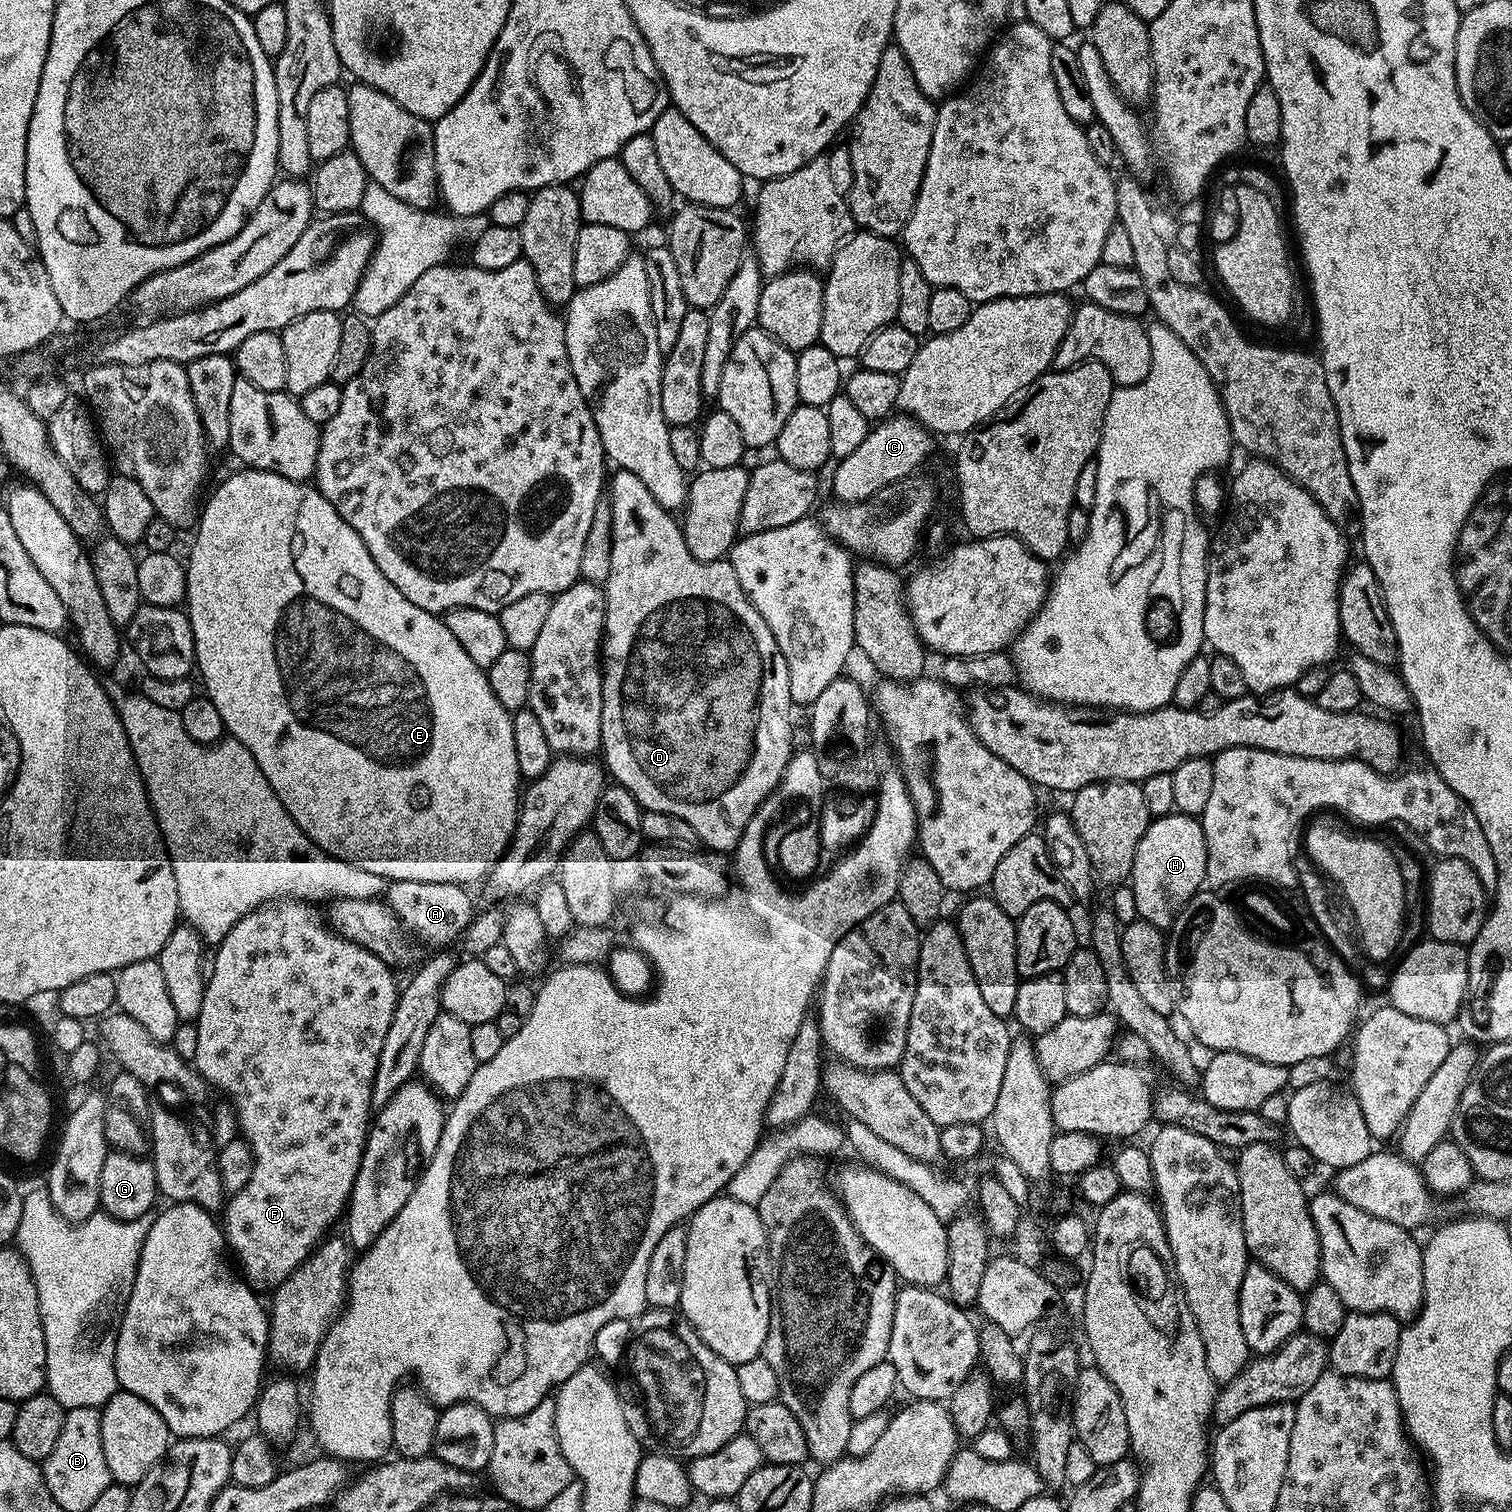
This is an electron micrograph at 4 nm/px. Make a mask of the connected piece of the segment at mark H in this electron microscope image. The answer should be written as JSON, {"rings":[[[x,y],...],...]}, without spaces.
{"rings":[[[1177,811],[1155,817],[1149,823],[1146,834],[1142,834],[1138,850],[1134,850],[1130,887],[1134,903],[1138,906],[1139,919],[1161,930],[1171,929],[1173,920],[1183,910],[1184,904],[1205,887],[1205,874],[1206,838],[1199,819]]]}

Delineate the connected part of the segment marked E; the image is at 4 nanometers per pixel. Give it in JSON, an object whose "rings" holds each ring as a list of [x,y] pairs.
{"rings":[[[245,467],[240,471],[244,472],[236,472],[233,476],[226,477],[213,490],[212,497],[208,501],[206,501],[207,499],[203,501],[202,511],[198,516],[198,527],[195,529],[195,532],[197,531],[196,541],[192,544],[192,553],[186,556],[188,569],[186,611],[194,634],[194,650],[196,651],[194,668],[197,673],[200,671],[200,680],[204,683],[203,695],[208,696],[210,702],[214,702],[214,706],[218,709],[218,714],[222,714],[222,722],[227,735],[242,742],[242,746],[246,746],[246,750],[250,750],[250,754],[254,754],[254,762],[258,762],[258,770],[262,770],[262,774],[266,774],[266,782],[270,782],[270,790],[274,790],[274,794],[278,794],[278,802],[282,802],[282,806],[286,806],[290,818],[294,818],[294,822],[298,822],[302,831],[324,852],[329,852],[331,856],[342,862],[362,866],[362,870],[370,870],[370,874],[382,874],[382,878],[389,882],[409,880],[410,882],[450,882],[451,884],[472,886],[472,883],[475,885],[477,882],[483,881],[484,877],[491,872],[493,864],[504,855],[508,845],[511,844],[512,834],[516,831],[516,815],[520,813],[522,777],[518,770],[518,754],[514,754],[512,713],[504,709],[502,702],[498,702],[498,698],[494,698],[494,690],[490,690],[487,671],[479,668],[474,662],[474,658],[470,658],[470,654],[466,654],[466,650],[462,650],[462,646],[455,640],[454,634],[450,634],[450,630],[446,630],[443,619],[437,613],[427,612],[414,606],[414,602],[410,602],[410,598],[406,598],[406,594],[402,594],[402,590],[398,590],[398,586],[394,586],[394,582],[390,582],[390,578],[386,578],[386,574],[382,574],[382,570],[378,570],[374,558],[370,558],[370,550],[366,550],[366,542],[362,542],[362,538],[358,534],[358,530],[354,530],[354,526],[350,526],[350,522],[346,522],[346,518],[342,518],[342,514],[338,514],[338,510],[334,510],[334,506],[330,506],[330,502],[326,502],[326,498],[316,487],[308,482],[282,478],[278,474],[263,472],[257,468]]]}

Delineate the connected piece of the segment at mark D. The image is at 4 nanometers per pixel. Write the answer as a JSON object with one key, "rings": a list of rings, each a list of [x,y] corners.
{"rings":[[[617,471],[616,477],[611,477],[610,492],[612,488],[612,496],[610,495],[610,503],[612,506],[612,549],[610,550],[610,578],[602,587],[604,589],[604,639],[602,641],[602,671],[604,674],[604,685],[602,686],[602,734],[600,735],[600,746],[602,749],[603,763],[606,765],[606,772],[609,777],[612,776],[619,787],[626,789],[628,793],[634,797],[640,804],[641,809],[650,812],[661,812],[662,814],[670,814],[674,818],[682,818],[682,822],[686,822],[686,826],[690,826],[690,830],[694,830],[697,841],[705,849],[711,850],[716,854],[728,854],[736,847],[736,843],[742,838],[742,834],[746,830],[746,826],[752,820],[752,815],[760,808],[760,805],[769,799],[768,795],[771,792],[775,793],[780,787],[780,779],[784,777],[784,770],[788,766],[788,761],[794,755],[794,747],[792,748],[792,711],[794,705],[790,698],[790,674],[786,666],[786,658],[782,658],[782,650],[778,650],[778,642],[774,642],[774,634],[770,634],[770,626],[766,626],[766,622],[762,618],[762,614],[758,614],[758,610],[748,601],[748,595],[742,590],[742,586],[738,582],[738,574],[734,574],[734,566],[727,558],[715,560],[714,562],[698,562],[698,558],[694,558],[694,554],[690,554],[690,550],[684,541],[684,529],[681,521],[676,520],[669,509],[663,508],[658,502],[654,502],[654,494],[650,494],[650,490],[646,490],[644,483],[629,472]]]}

